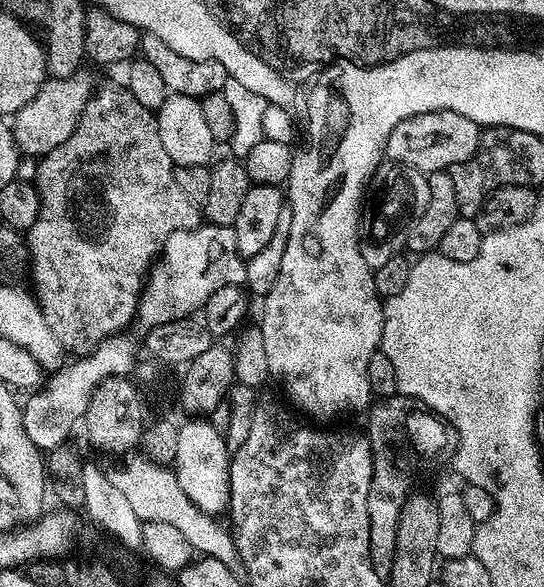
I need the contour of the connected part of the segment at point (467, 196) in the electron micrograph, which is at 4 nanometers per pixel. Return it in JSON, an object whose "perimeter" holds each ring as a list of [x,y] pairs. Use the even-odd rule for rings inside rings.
{"perimeter":[[[508,126],[486,127],[480,133],[475,154],[451,167],[449,173],[460,215],[478,215],[495,190],[503,186],[527,186],[527,132]]]}

